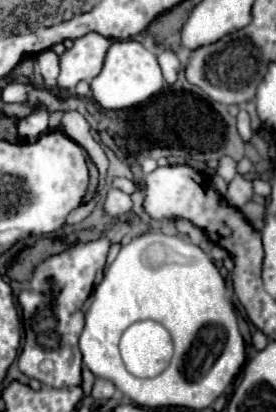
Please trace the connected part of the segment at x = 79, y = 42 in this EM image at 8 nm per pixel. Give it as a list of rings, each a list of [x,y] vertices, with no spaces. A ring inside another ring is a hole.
[[[91,32],[73,42],[73,48],[69,48],[61,56],[61,72],[57,78],[57,86],[61,90],[73,90],[79,80],[91,82],[103,68],[105,54],[111,46],[111,40]]]

